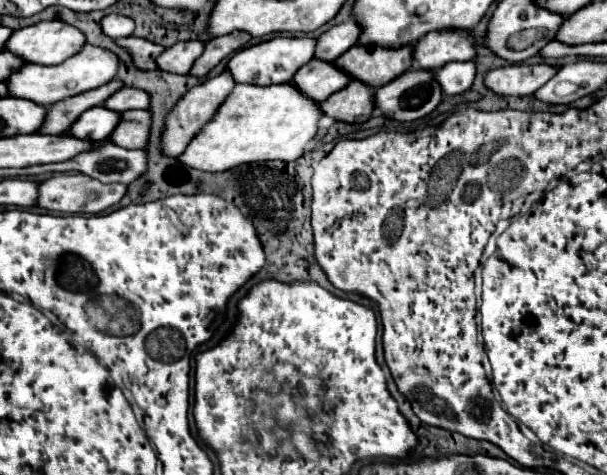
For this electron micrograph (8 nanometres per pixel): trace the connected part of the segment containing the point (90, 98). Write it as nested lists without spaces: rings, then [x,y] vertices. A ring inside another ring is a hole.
[[[115,79],[107,85],[101,85],[99,89],[91,89],[87,93],[69,97],[67,101],[59,101],[59,105],[51,105],[47,113],[47,125],[43,125],[41,133],[67,133],[87,109],[103,105],[107,97],[117,93],[121,87],[125,87],[125,83]]]

